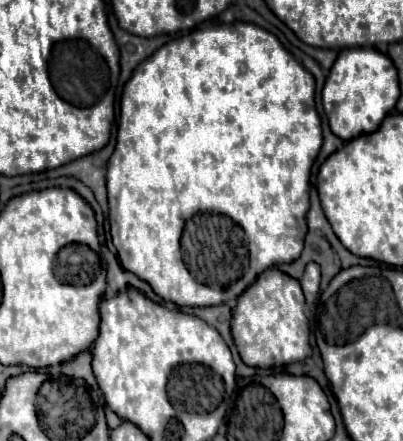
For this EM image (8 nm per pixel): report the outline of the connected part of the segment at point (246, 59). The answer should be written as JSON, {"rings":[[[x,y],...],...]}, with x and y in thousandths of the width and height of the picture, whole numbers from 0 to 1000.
{"rings":[[[581,50],[581,54],[481,68],[452,86],[427,91],[422,100],[387,113],[372,132],[362,132],[333,159],[328,177],[308,195],[288,336],[266,374],[263,426],[268,467],[273,467],[273,485],[268,485],[273,531],[293,567],[303,608],[367,639],[402,680],[417,680],[437,694],[511,698],[586,680],[660,608],[730,594],[754,562],[754,535],[764,526],[759,481],[769,467],[764,454],[769,381],[799,331],[799,277],[784,249],[779,204],[784,204],[779,172],[744,141],[734,141],[725,122],[715,122],[700,109],[690,86],[660,73],[655,63],[615,50]]]}

